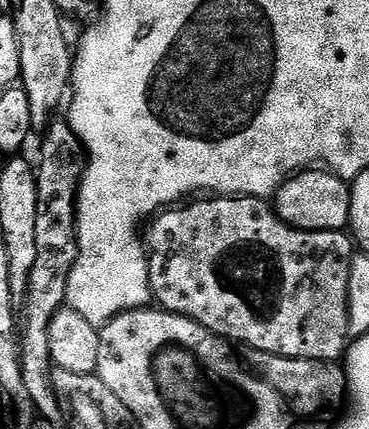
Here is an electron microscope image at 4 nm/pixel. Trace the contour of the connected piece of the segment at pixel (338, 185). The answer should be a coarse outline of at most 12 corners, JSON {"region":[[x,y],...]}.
{"region":[[300,170],[273,207],[294,228],[342,232],[351,222],[348,181]]}

